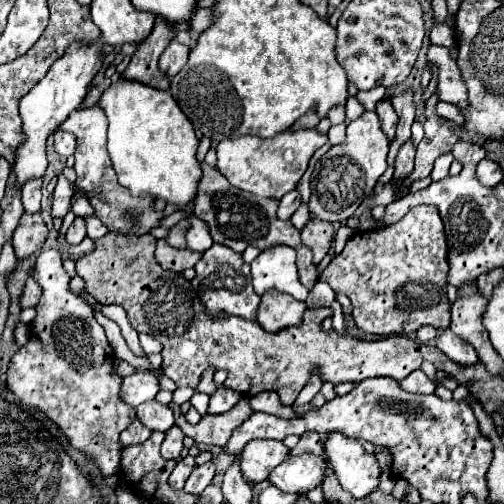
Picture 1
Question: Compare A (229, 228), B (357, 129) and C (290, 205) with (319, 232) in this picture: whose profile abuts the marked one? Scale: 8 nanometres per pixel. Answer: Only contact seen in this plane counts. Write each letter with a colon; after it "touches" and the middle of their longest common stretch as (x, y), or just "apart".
A: touches (308, 247)
B: touches (321, 220)
C: apart

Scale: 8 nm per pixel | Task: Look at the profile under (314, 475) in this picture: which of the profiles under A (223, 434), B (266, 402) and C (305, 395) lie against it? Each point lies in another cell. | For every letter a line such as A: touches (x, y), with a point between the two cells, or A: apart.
A: apart
B: apart
C: apart

